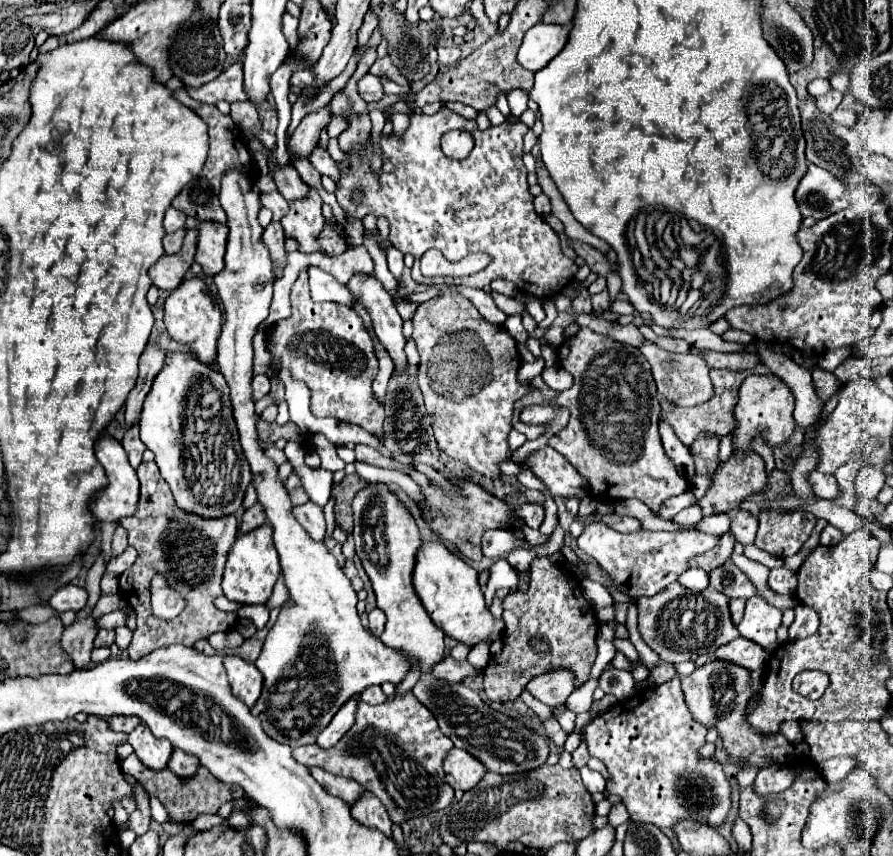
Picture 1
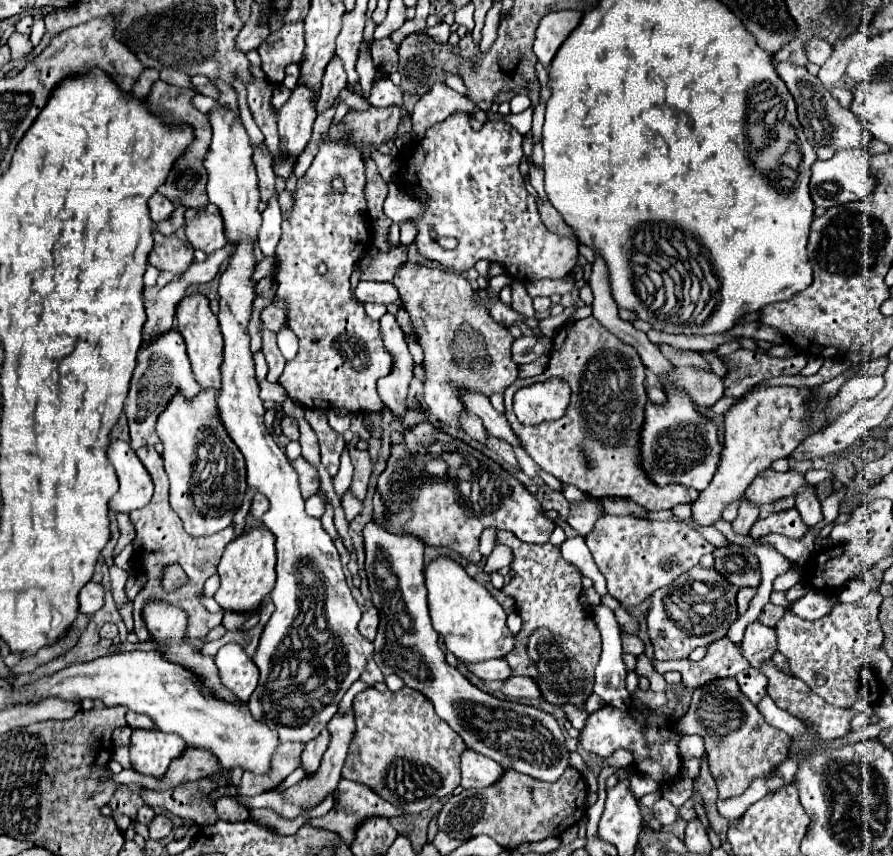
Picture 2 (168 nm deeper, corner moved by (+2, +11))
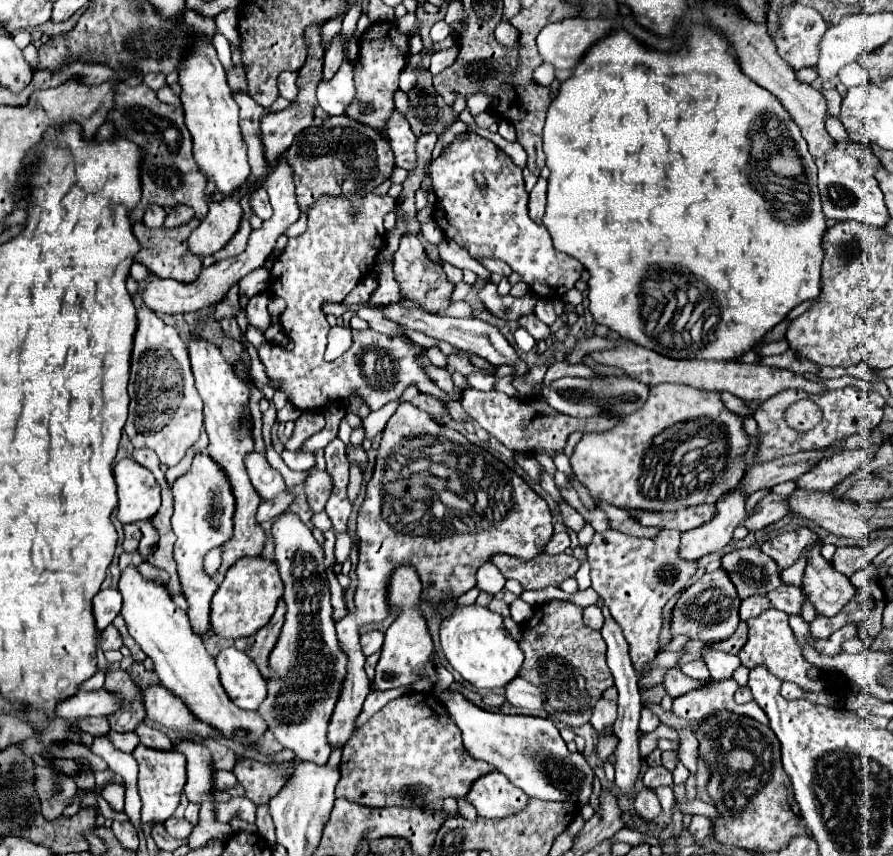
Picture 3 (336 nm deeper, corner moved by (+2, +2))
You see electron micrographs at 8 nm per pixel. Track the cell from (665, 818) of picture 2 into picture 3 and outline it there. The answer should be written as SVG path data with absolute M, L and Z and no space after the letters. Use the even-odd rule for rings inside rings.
M648 787L636 793L636 797L634 797L634 807L636 807L636 811L638 811L644 819L648 819L648 821L656 819L656 817L660 815L660 811L662 811L656 793L654 793L652 789L648 789Z

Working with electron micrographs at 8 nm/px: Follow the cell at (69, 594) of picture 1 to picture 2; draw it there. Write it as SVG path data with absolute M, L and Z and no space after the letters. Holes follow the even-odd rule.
M96 582L84 584L84 588L78 594L78 602L80 602L80 612L94 614L104 604L104 588Z

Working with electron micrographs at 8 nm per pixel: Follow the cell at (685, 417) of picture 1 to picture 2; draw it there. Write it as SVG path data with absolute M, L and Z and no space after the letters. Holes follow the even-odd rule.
M736 350L734 354L720 358L726 368L724 378L724 396L740 398L748 388L760 384L762 380L774 378L774 376L788 376L798 374L808 358L806 356L792 356L792 358L770 358L764 352L752 352L752 350Z

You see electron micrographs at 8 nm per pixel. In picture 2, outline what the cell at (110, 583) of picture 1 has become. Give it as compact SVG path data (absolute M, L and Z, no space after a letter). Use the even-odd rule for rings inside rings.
M118 514L118 528L120 528L120 538L118 538L118 544L116 544L116 550L114 552L120 552L126 544L130 544L136 536L134 532L134 526L128 518L128 514Z

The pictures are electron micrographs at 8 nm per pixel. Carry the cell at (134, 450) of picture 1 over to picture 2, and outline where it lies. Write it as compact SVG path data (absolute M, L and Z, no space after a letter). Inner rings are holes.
M170 330L162 336L158 336L152 344L142 346L138 354L138 366L134 370L132 382L130 382L130 394L124 402L124 412L130 426L130 446L132 450L138 450L142 446L150 446L158 442L158 436L154 434L154 424L160 412L166 408L170 398L176 394L176 390L182 388L182 392L190 398L200 392L200 384L194 380L190 360L186 356L186 346L182 336L178 336L176 330Z

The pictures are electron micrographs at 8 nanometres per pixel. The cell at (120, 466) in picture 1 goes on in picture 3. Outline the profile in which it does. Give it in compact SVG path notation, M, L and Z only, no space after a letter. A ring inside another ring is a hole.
M122 459L114 467L114 479L118 485L118 519L124 525L152 519L160 509L160 485L154 475L134 459Z

